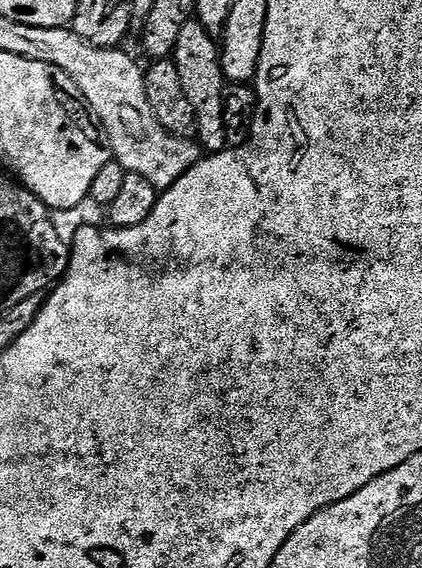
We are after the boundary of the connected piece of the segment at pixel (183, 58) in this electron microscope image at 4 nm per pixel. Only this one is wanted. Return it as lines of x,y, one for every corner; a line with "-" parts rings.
193,18
186,22
186,26
182,26
182,34
178,34
174,53
174,63
184,87
184,95
196,116
194,128
197,133
200,131
199,143
209,153
222,152
230,144
230,140
227,140
230,133
224,122
226,81
220,65
220,49
217,41
212,41
212,38
213,33

